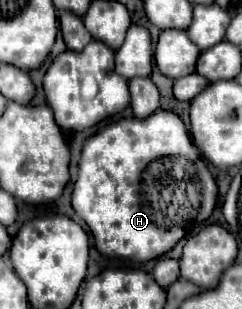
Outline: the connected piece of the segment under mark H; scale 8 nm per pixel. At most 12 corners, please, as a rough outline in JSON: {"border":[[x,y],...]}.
{"border":[[174,112],[84,142],[72,208],[148,262],[218,186]]}

